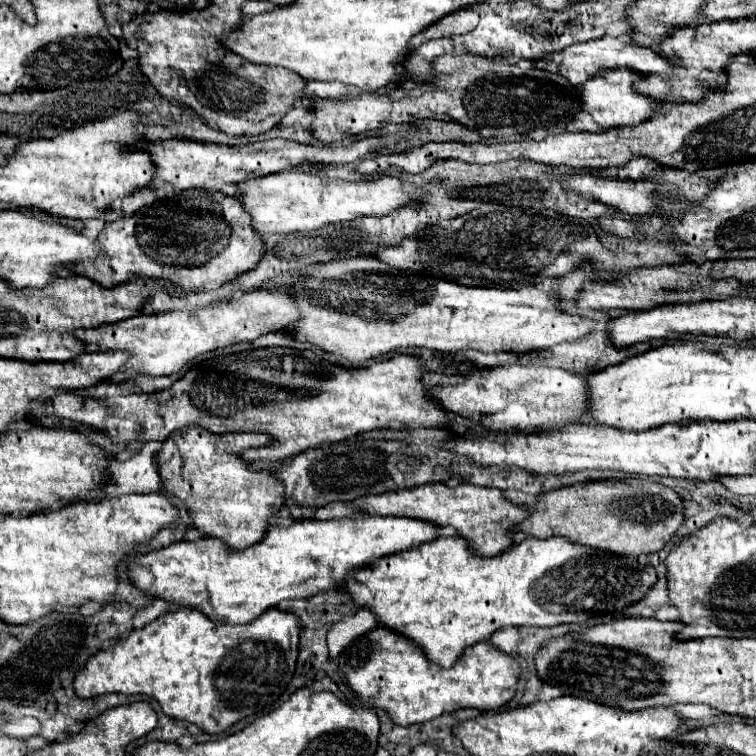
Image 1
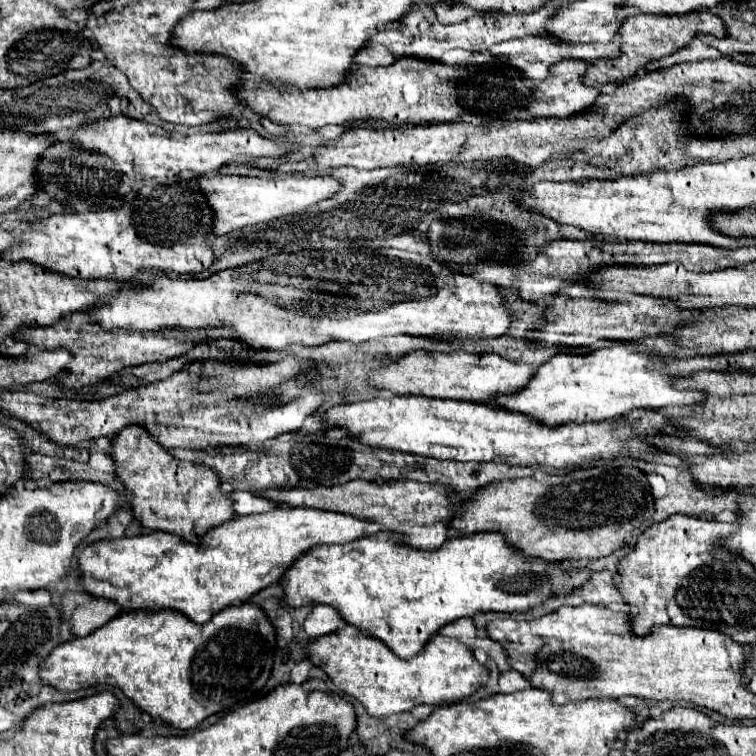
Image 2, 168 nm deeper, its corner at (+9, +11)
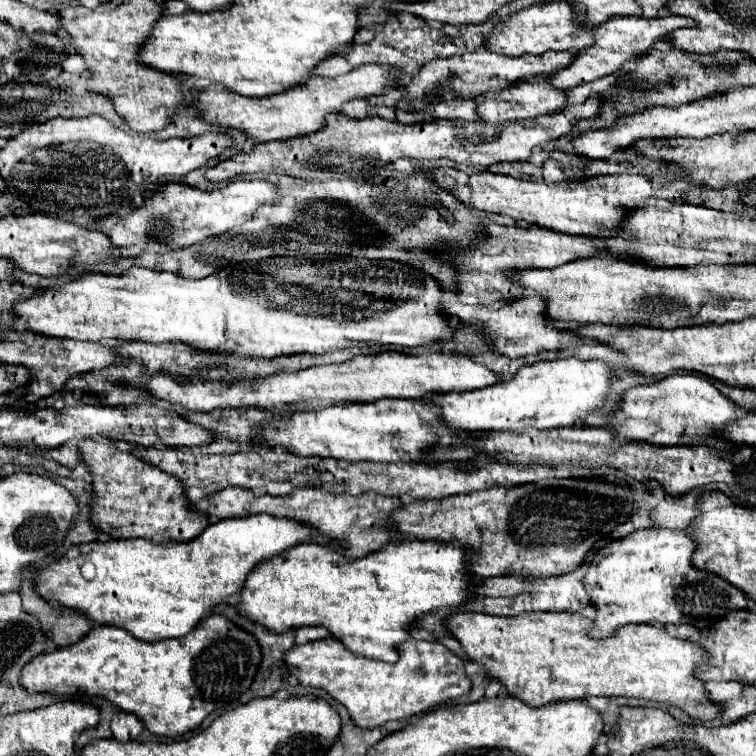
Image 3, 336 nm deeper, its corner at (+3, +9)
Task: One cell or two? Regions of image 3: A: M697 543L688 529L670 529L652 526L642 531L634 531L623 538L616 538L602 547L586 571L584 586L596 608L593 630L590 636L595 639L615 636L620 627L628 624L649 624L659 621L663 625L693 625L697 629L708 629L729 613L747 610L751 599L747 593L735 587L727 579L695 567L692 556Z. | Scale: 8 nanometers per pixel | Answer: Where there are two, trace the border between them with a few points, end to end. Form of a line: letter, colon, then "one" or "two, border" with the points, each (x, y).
A: one

